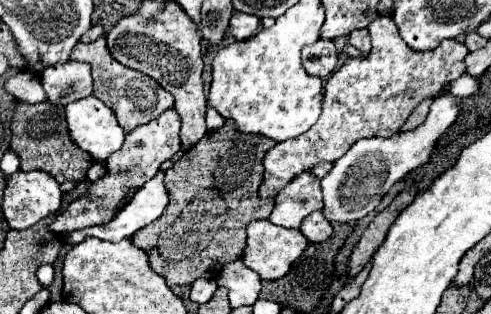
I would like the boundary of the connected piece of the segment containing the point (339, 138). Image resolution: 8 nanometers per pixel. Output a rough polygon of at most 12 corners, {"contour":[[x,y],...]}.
{"contour":[[392,18],[324,88],[320,120],[264,156],[260,198],[360,138],[398,134],[466,72],[468,48],[412,50]]}

